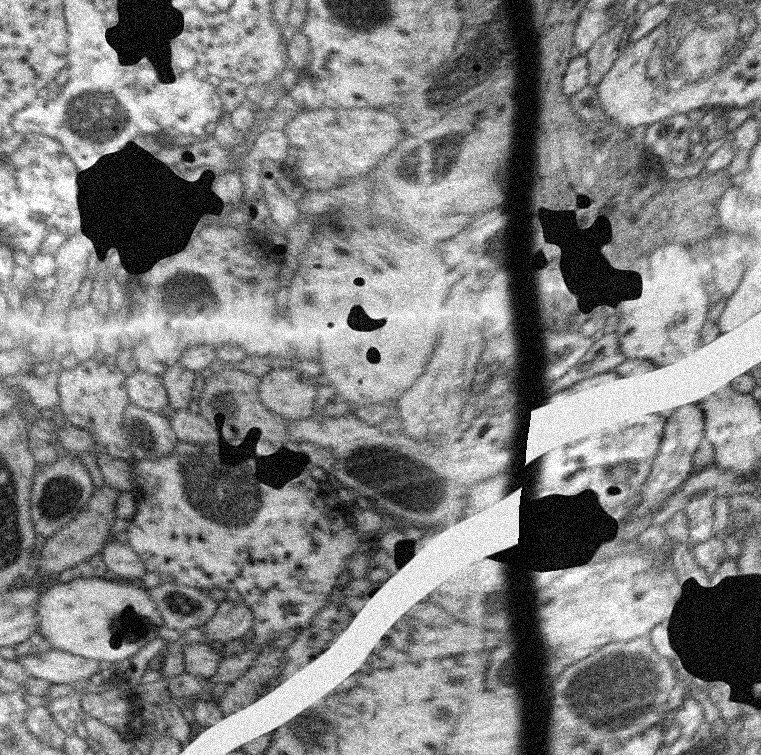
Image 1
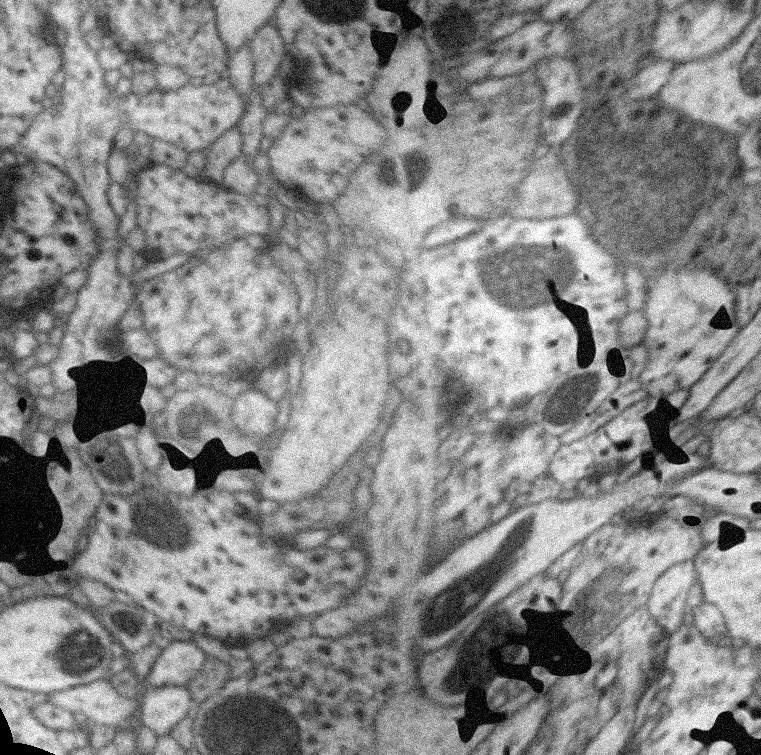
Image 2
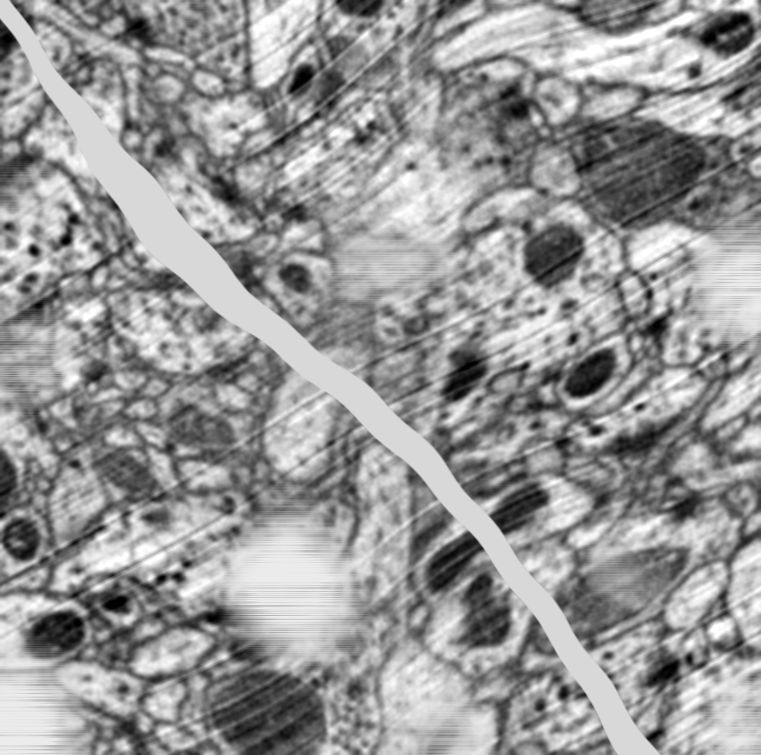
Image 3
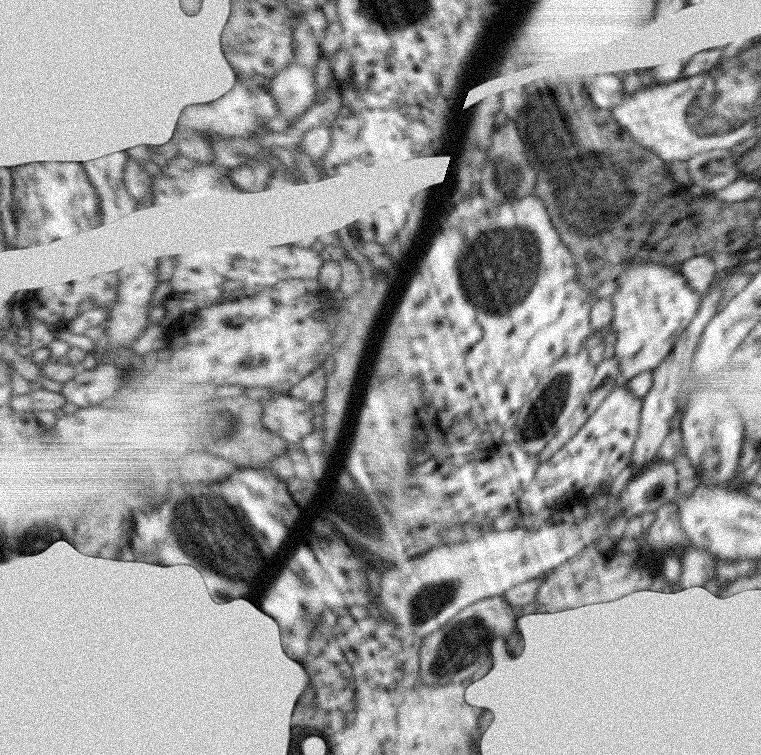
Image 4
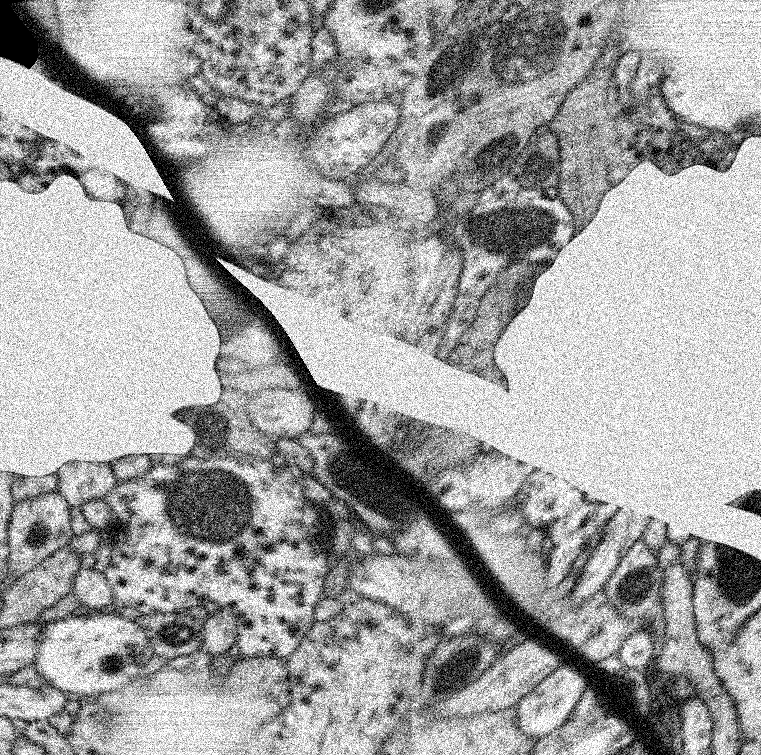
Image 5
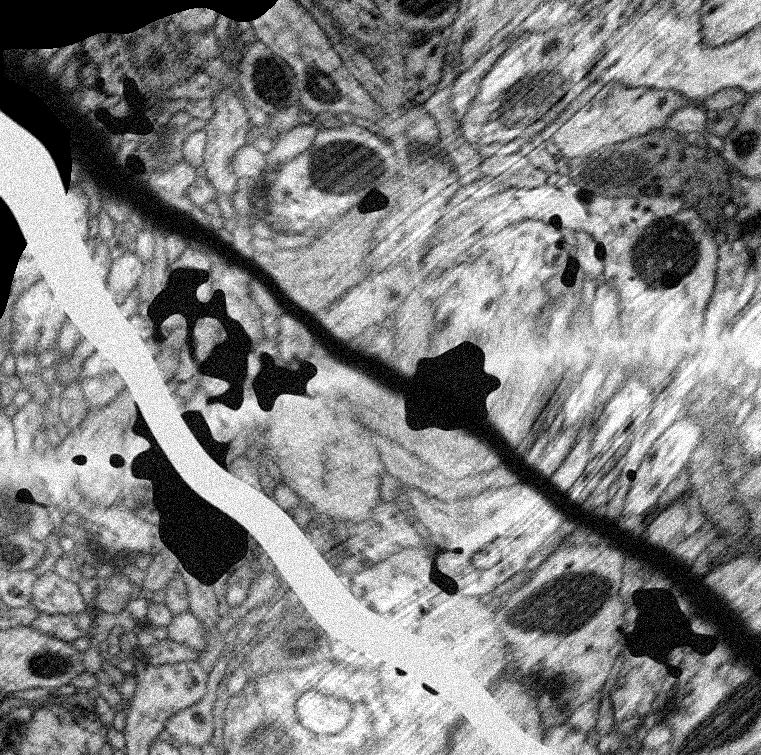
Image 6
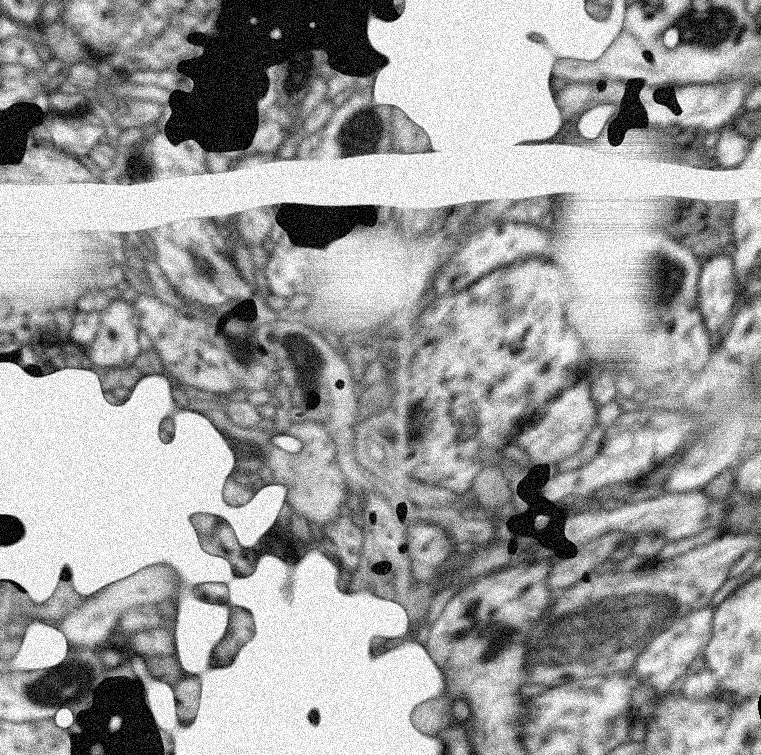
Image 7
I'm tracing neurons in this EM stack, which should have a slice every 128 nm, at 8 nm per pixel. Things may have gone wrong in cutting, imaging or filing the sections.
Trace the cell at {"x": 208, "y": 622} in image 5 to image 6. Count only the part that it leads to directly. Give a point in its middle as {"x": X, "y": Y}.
{"x": 159, "y": 692}

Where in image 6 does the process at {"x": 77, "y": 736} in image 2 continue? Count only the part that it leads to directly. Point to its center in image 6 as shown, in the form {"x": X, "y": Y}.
{"x": 62, "y": 740}

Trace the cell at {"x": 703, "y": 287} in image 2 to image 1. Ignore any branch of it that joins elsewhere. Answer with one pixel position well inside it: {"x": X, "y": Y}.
{"x": 665, "y": 311}

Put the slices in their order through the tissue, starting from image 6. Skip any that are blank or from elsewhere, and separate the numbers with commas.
6, 7, 3, 2, 4, 1, 5

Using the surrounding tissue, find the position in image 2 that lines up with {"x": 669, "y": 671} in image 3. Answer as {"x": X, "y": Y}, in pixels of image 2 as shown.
{"x": 662, "y": 656}

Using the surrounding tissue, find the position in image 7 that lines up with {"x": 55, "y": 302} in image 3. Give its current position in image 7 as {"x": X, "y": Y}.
{"x": 91, "y": 295}

